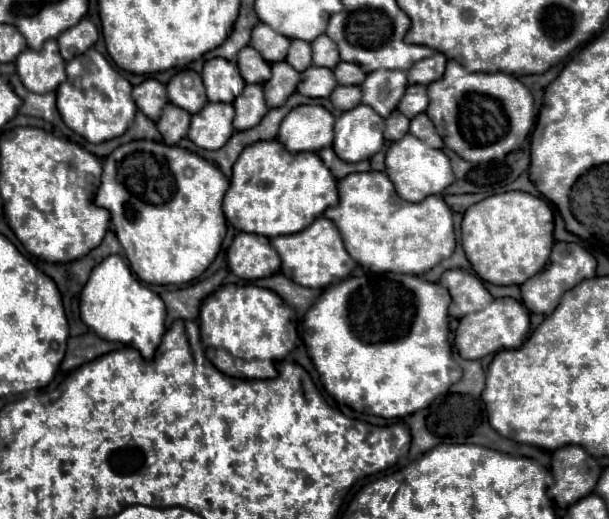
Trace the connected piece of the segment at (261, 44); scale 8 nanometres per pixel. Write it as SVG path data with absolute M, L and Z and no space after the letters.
M258 23L252 29L252 47L256 47L256 51L260 51L260 55L268 61L268 63L278 63L284 61L288 55L288 47L290 47L290 39L280 35L278 31L274 31L270 25L266 23Z

